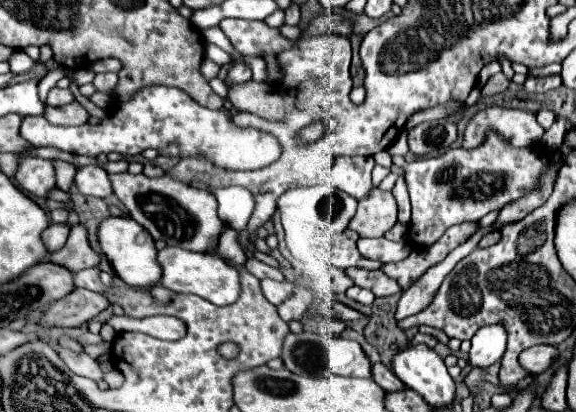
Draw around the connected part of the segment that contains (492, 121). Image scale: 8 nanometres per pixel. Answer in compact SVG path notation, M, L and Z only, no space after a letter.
M490 106L472 116L464 130L464 148L476 148L484 142L484 132L488 128L498 130L512 146L526 148L534 146L544 134L542 126L536 122L532 112L514 110L514 108L498 108Z

